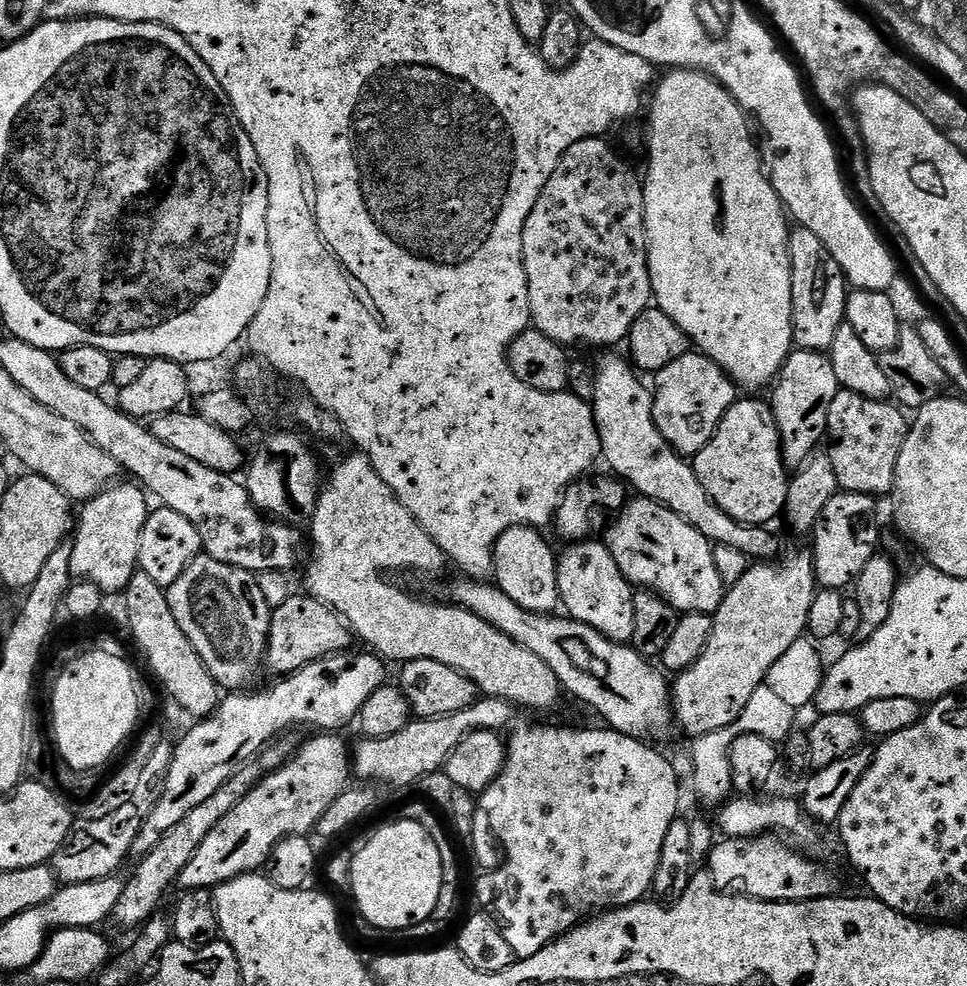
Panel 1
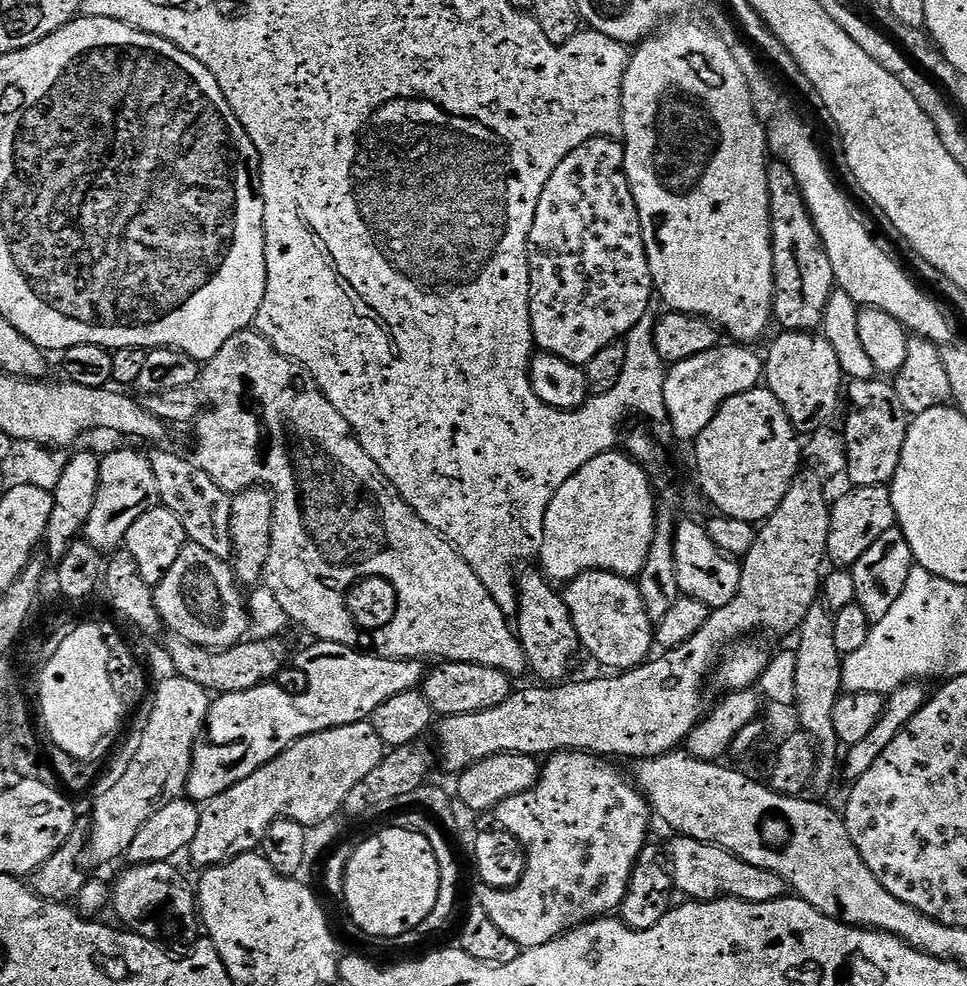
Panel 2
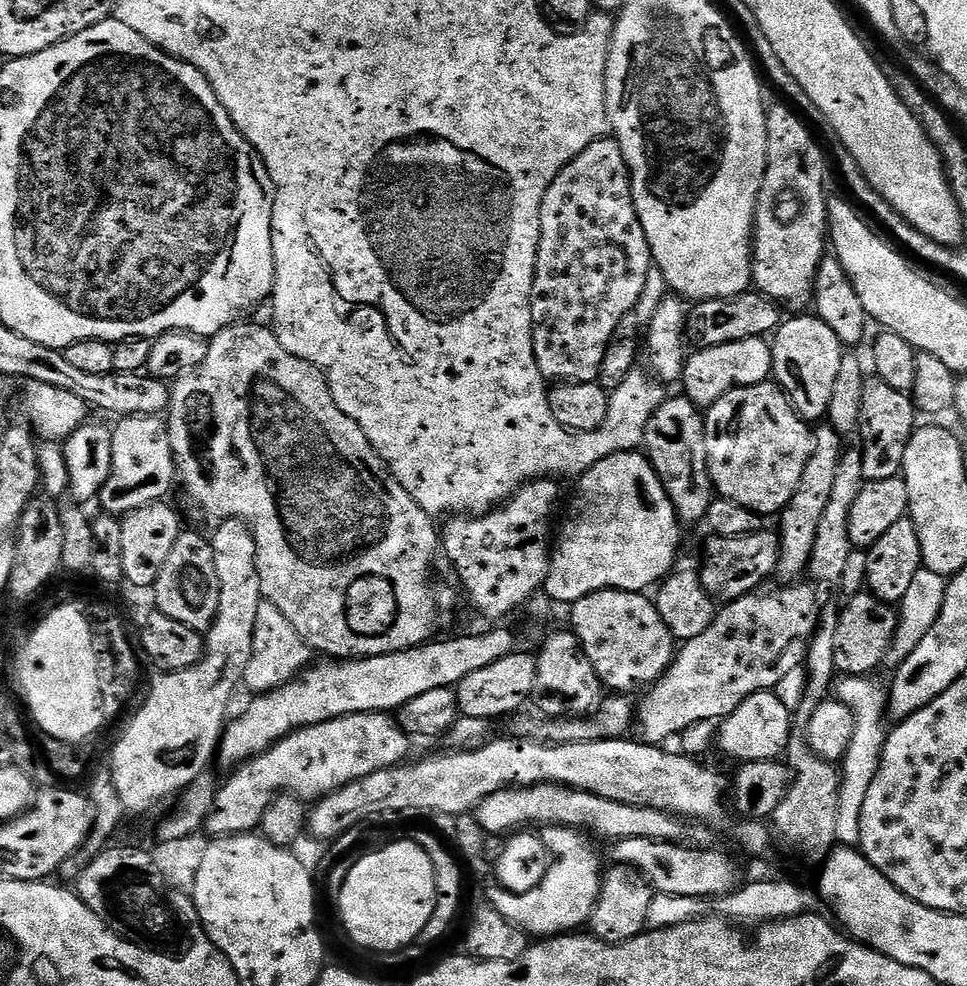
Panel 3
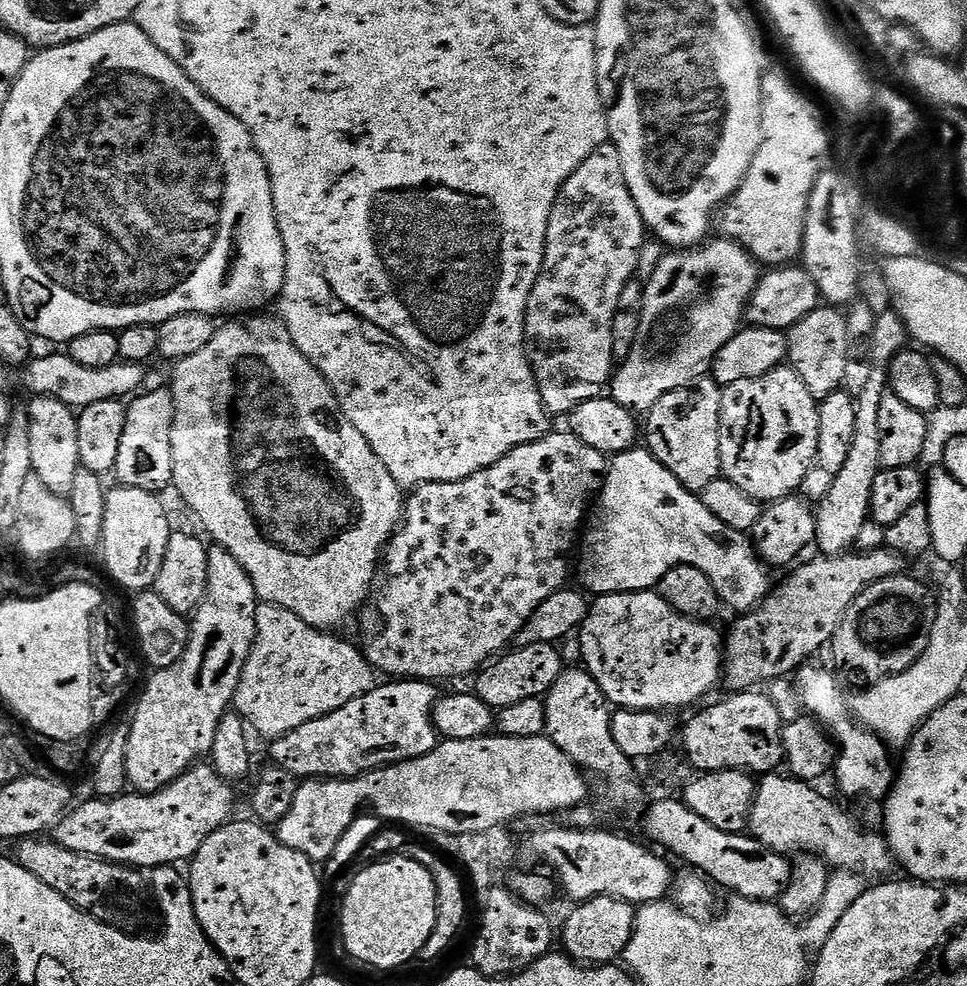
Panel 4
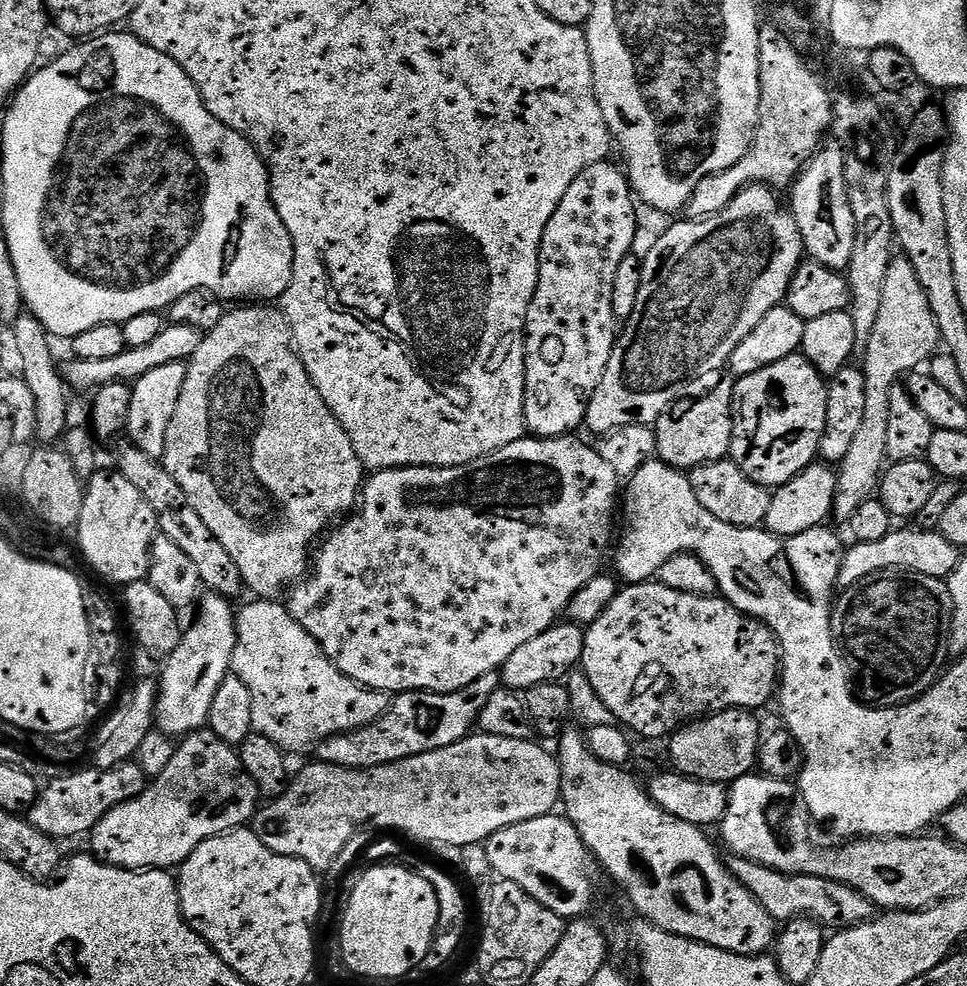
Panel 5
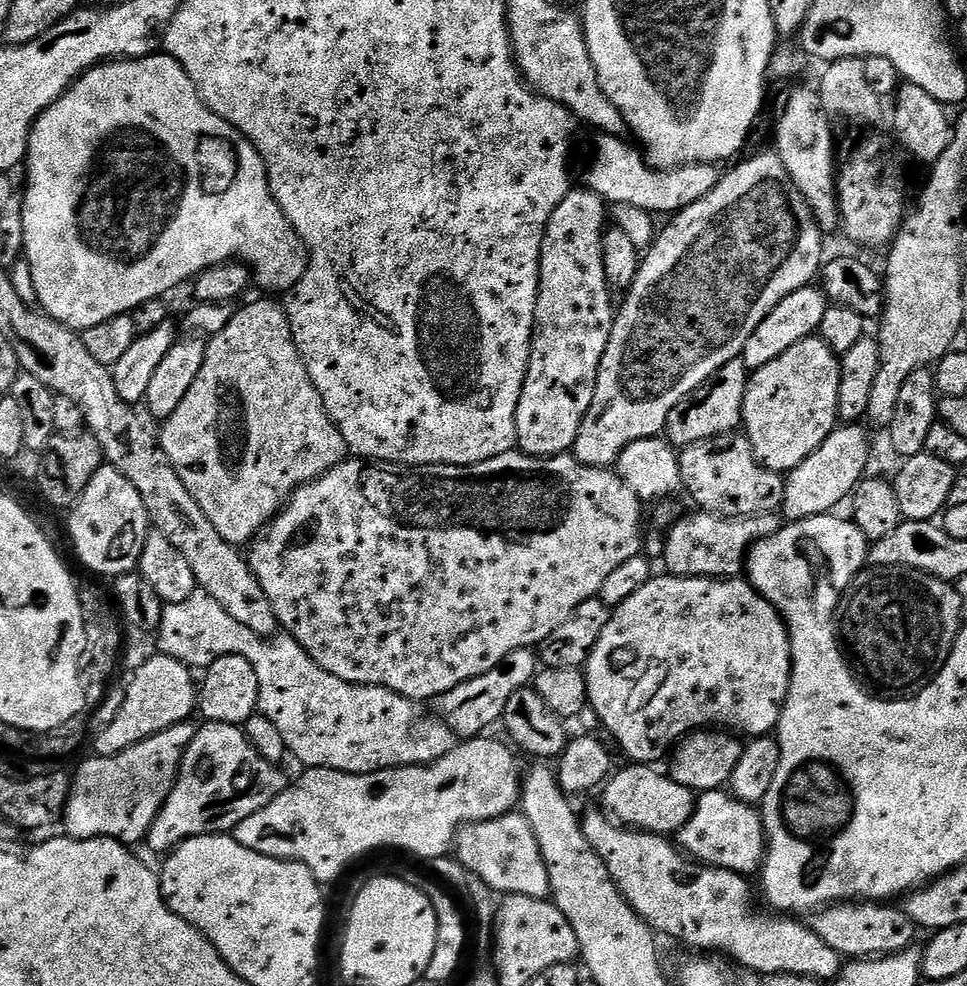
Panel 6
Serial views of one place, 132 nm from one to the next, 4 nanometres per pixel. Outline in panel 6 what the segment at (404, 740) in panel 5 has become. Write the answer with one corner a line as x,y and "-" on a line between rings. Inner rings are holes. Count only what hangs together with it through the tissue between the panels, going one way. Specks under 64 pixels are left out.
531,648
514,650
514,654
506,654
494,670
486,670
486,674
478,674
478,678
470,678
470,682
462,682
462,686
454,686
454,690
446,690
446,694
437,696
434,701
435,715
456,738
480,738
487,728
501,723
506,710
506,702
518,690
529,687
535,681
538,671
538,656

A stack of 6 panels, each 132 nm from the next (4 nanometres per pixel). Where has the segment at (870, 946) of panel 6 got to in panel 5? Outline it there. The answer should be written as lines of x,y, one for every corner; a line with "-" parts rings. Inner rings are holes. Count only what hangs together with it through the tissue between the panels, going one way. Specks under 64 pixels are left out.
732,858
727,861
728,871
733,872
742,886
754,894
754,898
776,922
807,918
828,930
853,928
873,919
878,909
865,896
858,894
849,884
834,882
817,876
797,876
779,872
749,860

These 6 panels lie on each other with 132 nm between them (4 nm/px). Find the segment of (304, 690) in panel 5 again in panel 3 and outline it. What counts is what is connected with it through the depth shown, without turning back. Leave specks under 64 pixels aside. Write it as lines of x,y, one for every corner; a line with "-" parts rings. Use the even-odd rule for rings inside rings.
262,602
258,606
258,619
254,622
254,646
250,654
250,662
244,671
243,687
249,688
252,694
272,692
283,688
285,684
297,679
309,667
314,653
304,639
286,622
282,610
278,606

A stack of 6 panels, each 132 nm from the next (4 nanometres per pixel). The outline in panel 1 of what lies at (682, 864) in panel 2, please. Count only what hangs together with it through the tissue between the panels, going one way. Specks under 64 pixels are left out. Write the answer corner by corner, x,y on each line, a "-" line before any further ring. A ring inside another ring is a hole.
765,834
750,840
724,838
721,841
713,846
706,865
717,889
731,890
753,900
767,900
770,904
823,900
835,895
839,889
830,869
804,857
807,855
775,835

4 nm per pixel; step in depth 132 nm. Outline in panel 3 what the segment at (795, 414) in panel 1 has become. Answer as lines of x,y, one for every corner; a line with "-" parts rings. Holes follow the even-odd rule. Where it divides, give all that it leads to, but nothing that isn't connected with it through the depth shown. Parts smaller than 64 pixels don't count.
796,314
788,319
781,323
770,340
772,376
802,419
820,422
828,415
830,398
834,394
834,377
842,366
846,345
815,314

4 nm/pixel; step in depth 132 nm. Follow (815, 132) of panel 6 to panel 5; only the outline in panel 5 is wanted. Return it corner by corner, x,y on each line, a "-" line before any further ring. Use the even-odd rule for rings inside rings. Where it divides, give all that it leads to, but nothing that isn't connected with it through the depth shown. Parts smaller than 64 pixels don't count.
839,143
821,147
800,170
791,185
790,211
796,217
802,234
804,251
813,260
835,272
844,272
854,255
854,210
850,210
850,194
846,186
844,149

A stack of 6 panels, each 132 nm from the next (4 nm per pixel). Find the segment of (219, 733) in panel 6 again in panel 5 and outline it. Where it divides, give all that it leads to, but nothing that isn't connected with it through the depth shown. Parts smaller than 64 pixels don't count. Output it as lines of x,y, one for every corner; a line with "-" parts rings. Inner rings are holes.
210,730
189,732
179,744
180,749
169,758
168,765
157,774
153,784
151,781
145,787
141,796
135,796
130,802
122,802
122,806
114,806
114,810
110,810
102,822
94,825
90,841
91,851
97,860
116,868
127,868
129,872
172,870
190,858
190,854
194,854
202,842
247,825
255,817
262,797
233,745
222,742
222,738

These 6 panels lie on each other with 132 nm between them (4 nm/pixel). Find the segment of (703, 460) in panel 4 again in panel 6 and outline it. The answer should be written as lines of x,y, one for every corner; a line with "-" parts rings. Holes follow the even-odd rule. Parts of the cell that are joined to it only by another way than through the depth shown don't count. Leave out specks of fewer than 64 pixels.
737,358
726,362
702,387
694,389
690,395
684,396
674,410
670,410
670,418
666,429
669,444
683,450
694,442
709,440
727,432
737,431
741,427
744,414
744,395
748,389
750,369
744,365
743,359

